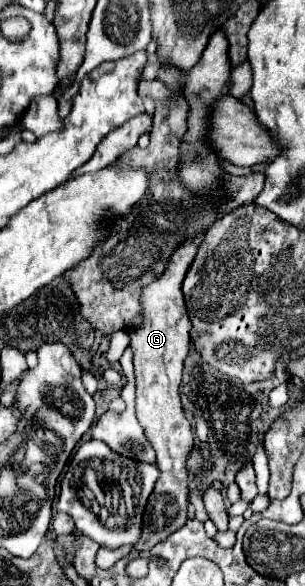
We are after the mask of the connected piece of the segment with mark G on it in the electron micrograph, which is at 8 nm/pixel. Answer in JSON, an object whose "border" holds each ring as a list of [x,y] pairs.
{"border":[[[203,235],[199,239],[191,239],[191,243],[183,243],[175,255],[171,255],[171,263],[167,263],[167,271],[141,291],[141,323],[129,329],[131,349],[133,349],[133,365],[137,377],[137,419],[143,427],[151,447],[157,455],[157,467],[161,471],[159,481],[155,483],[155,491],[151,493],[145,515],[143,515],[143,535],[135,545],[137,551],[147,551],[167,539],[167,535],[175,533],[187,521],[187,505],[189,505],[189,471],[187,471],[187,455],[195,445],[193,429],[185,419],[181,407],[181,371],[183,361],[189,353],[189,331],[191,321],[185,309],[181,283],[191,267],[199,243],[203,243]]]}

